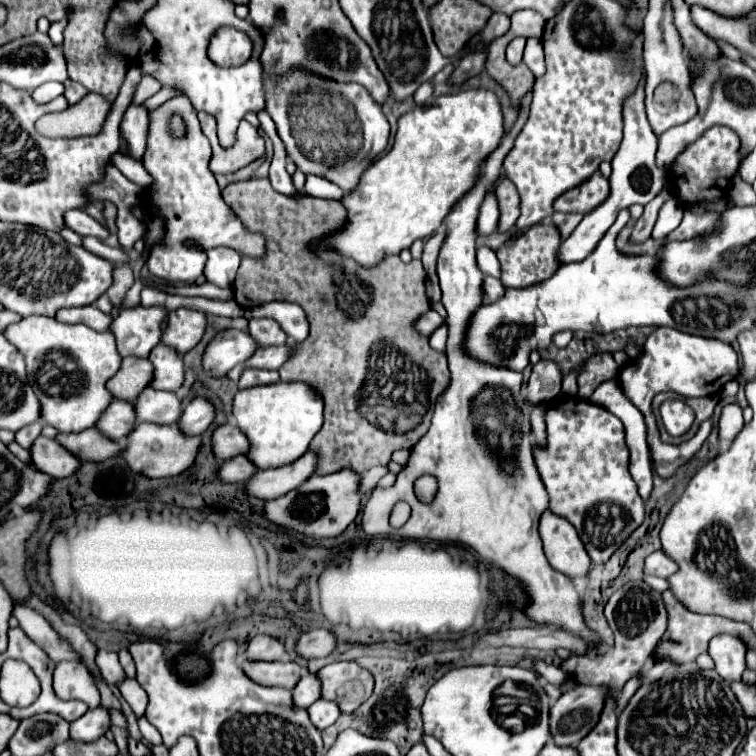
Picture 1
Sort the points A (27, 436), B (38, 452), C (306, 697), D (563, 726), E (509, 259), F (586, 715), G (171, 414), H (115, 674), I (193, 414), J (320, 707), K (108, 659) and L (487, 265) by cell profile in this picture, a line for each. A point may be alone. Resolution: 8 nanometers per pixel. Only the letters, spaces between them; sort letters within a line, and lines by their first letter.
A
B
C
D F
E
G
H K
I
J
L

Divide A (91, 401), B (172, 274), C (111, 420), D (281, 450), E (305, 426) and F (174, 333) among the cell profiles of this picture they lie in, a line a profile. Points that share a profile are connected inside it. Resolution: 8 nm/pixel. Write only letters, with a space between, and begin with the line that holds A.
A
B
C
D E
F

